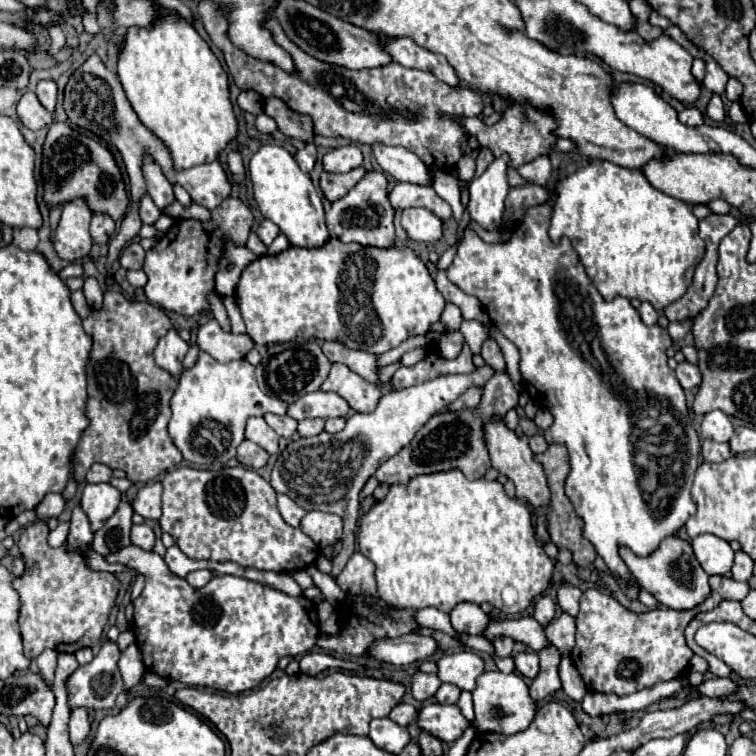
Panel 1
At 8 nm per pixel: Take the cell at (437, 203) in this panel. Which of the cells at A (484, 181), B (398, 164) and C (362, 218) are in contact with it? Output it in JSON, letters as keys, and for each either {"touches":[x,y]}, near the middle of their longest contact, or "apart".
{"A":"apart","B":{"touches":[412,183]},"C":{"touches":[390,202]}}

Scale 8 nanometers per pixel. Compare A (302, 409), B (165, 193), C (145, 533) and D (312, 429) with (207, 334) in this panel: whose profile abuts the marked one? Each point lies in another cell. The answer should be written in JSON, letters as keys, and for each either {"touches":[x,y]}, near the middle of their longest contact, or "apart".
{"A":"apart","B":"apart","C":"apart","D":"apart"}

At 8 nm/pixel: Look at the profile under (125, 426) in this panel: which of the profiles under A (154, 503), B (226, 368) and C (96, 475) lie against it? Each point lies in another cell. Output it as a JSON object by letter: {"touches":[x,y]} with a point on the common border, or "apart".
{"A":{"touches":[151,480]},"B":{"touches":[169,421]},"C":{"touches":[98,463]}}

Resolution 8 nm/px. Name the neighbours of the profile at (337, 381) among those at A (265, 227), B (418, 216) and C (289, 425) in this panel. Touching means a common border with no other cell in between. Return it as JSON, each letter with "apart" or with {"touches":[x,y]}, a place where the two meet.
{"A":"apart","B":"apart","C":"apart"}

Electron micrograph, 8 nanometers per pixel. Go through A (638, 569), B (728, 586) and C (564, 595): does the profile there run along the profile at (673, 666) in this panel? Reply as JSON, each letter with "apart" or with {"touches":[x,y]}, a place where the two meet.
{"A":{"touches":[685,609]},"B":{"touches":[718,593]},"C":{"touches":[579,605]}}

